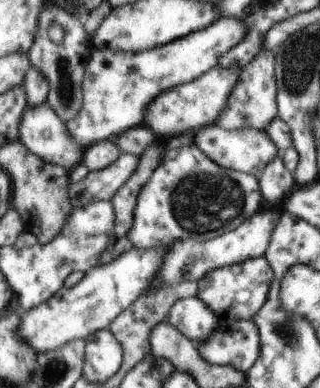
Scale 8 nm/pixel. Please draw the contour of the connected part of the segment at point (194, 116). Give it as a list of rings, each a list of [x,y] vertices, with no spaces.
[[[216,65],[210,72],[203,73],[196,80],[160,92],[144,114],[143,124],[155,131],[158,137],[172,138],[183,133],[194,135],[200,128],[206,128],[214,120],[218,120],[219,113],[226,108],[230,93],[238,81],[239,73],[238,68],[222,69]]]

